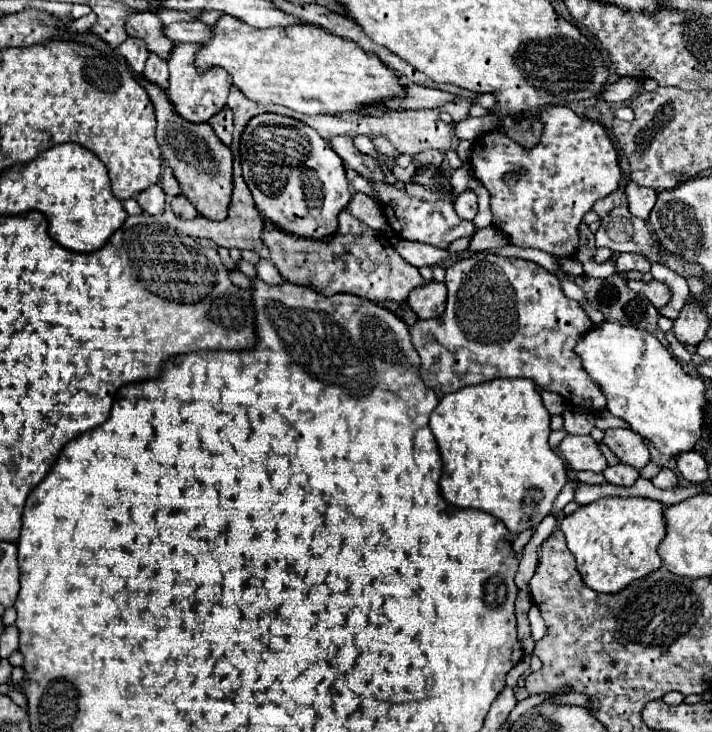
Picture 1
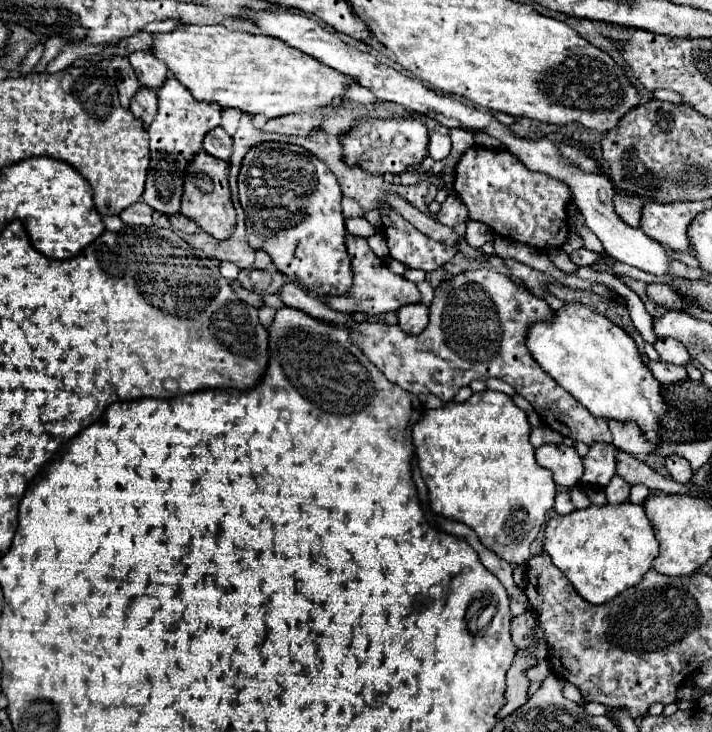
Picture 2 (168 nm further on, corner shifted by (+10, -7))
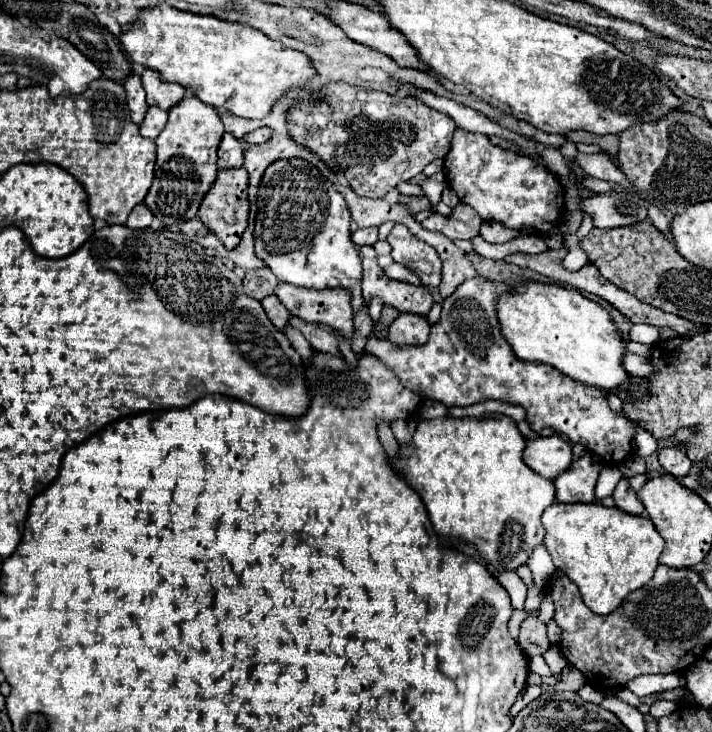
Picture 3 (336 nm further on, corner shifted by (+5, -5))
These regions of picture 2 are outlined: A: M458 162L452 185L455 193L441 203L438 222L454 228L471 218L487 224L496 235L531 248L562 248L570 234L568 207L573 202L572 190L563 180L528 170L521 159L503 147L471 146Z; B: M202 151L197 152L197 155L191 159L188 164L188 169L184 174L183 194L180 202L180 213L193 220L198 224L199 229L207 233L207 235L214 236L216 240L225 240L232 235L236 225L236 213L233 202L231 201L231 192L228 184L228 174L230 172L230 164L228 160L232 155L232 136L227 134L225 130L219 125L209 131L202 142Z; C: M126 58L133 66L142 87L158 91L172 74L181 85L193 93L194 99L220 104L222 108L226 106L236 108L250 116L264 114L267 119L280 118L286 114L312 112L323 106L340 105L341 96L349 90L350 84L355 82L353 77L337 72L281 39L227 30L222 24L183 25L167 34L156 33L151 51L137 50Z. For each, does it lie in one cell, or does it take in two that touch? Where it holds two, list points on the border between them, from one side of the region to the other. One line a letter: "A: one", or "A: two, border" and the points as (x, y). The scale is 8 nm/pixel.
A: two, border (455, 192), (467, 208), (470, 217)
B: two, border (202, 151), (215, 156), (227, 161)
C: two, border (151, 50), (161, 61), (171, 73)

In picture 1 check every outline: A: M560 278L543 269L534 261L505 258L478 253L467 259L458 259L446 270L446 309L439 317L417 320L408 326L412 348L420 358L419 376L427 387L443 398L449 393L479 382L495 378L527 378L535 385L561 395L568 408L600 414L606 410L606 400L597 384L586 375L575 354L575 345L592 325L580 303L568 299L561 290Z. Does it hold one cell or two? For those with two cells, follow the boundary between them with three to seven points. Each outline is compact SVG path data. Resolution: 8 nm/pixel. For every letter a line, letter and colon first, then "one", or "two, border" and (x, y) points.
A: one

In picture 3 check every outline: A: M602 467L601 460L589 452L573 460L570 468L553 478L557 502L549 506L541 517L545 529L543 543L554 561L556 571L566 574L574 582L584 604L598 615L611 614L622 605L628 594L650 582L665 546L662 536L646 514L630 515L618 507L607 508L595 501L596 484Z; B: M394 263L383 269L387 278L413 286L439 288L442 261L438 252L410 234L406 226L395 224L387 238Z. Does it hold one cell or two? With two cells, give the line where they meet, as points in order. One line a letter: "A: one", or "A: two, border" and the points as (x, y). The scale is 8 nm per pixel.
A: two, border (557, 501), (566, 503), (595, 502)
B: two, border (394, 262), (405, 265), (419, 279), (421, 284)

